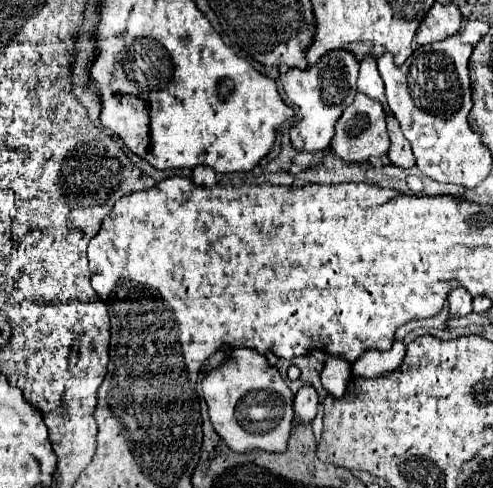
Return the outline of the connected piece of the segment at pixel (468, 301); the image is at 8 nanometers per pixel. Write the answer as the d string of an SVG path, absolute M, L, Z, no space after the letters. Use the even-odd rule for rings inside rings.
M454 289L448 297L448 305L450 305L448 319L456 319L472 313L472 297L470 293L466 293L466 289Z

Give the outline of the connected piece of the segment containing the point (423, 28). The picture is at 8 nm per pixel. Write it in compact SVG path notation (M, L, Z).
M434 3L430 7L430 13L426 13L422 25L418 27L416 33L416 43L418 45L428 45L434 41L442 41L454 33L458 33L462 21L462 13L454 3Z

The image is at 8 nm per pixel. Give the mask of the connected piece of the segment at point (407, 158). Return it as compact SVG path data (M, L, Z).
M392 113L386 115L386 125L388 125L388 135L390 135L390 163L400 165L400 167L412 167L414 165L414 155L412 155L412 147L408 143L408 139L402 135L402 131L398 129L398 121L394 119Z

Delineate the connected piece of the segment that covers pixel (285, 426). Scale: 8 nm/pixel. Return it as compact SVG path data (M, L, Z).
M236 347L232 349L232 353L220 363L220 367L212 369L210 373L206 373L206 377L202 379L202 391L204 391L204 399L208 403L208 413L210 413L210 421L216 429L216 433L224 439L224 443L228 447L232 447L234 451L252 451L252 449L264 449L264 451L272 451L272 453L282 453L288 447L288 439L292 433L292 421L294 421L294 395L290 391L290 387L286 385L286 381L282 379L280 371L268 363L268 359L264 355L260 355L254 349L248 347Z

